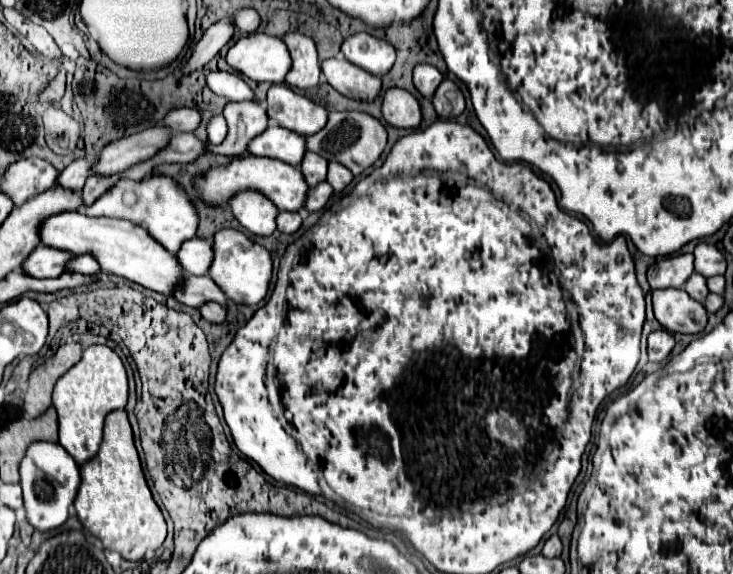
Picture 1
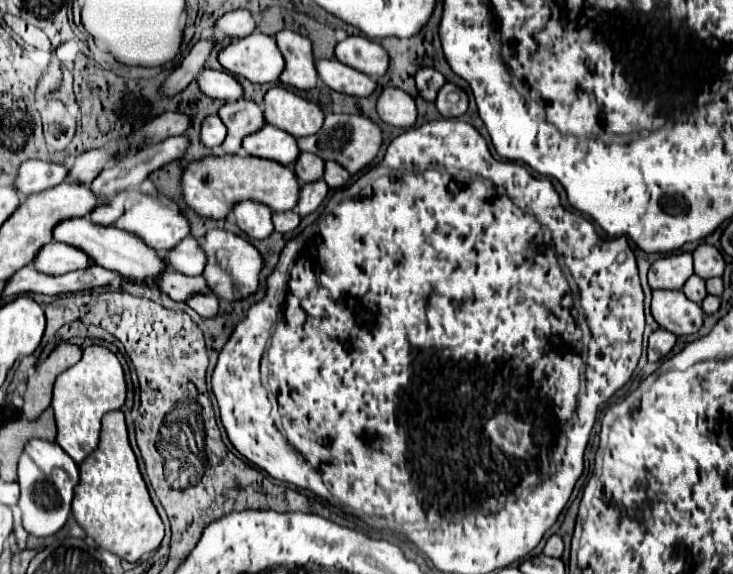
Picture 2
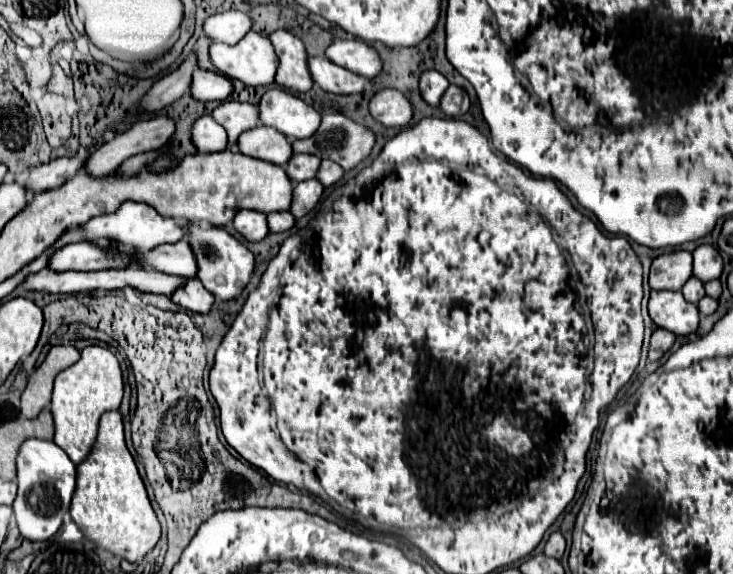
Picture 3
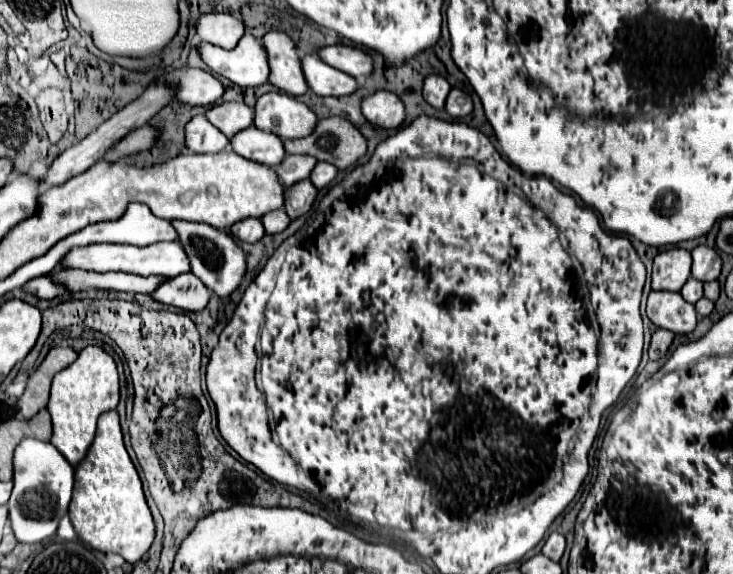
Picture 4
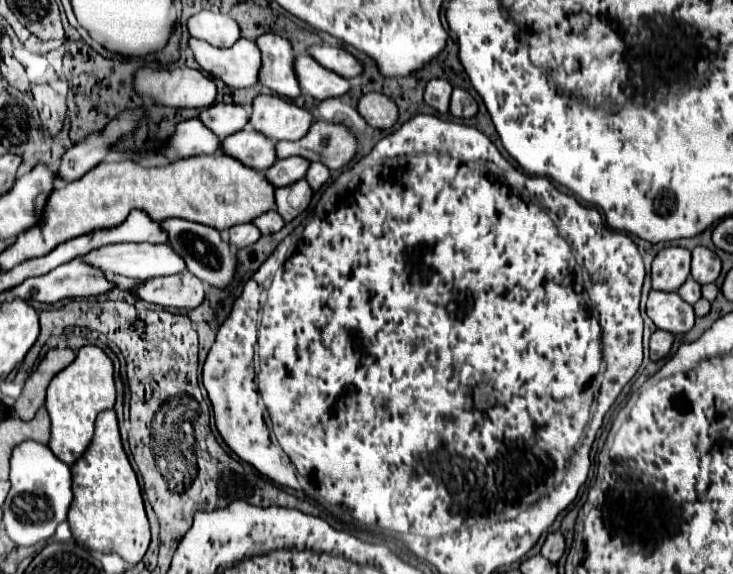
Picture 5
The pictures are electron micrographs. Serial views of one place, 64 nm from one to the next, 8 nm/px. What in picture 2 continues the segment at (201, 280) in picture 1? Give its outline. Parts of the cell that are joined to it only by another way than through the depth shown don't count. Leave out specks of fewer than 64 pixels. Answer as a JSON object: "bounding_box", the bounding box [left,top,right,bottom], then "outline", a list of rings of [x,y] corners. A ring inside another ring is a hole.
{"bounding_box":[156,270,212,302],"outline":[[[168,270],[160,278],[162,280],[156,282],[156,286],[176,302],[186,302],[186,298],[192,298],[198,294],[212,294],[210,286],[206,286],[206,280],[202,276],[186,276],[186,274]]]}

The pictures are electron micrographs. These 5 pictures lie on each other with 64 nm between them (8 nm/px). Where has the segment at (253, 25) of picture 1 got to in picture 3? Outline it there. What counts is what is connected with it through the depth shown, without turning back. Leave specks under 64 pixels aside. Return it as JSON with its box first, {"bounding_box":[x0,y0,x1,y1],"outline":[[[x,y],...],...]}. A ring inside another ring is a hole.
{"bounding_box":[204,10,252,44],"outline":[[[230,10],[230,12],[222,12],[216,16],[210,16],[204,22],[204,32],[224,44],[236,44],[240,38],[244,38],[244,34],[252,28],[250,22],[250,14],[238,12],[238,10]]]}

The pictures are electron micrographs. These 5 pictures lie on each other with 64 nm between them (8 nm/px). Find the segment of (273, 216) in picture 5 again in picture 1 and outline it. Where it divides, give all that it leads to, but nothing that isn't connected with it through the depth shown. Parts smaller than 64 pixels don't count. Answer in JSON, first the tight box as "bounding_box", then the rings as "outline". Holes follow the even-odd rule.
{"bounding_box":[278,212,302,234],"outline":[[[280,212],[278,214],[278,230],[286,234],[294,234],[302,226],[302,218],[298,212]]]}

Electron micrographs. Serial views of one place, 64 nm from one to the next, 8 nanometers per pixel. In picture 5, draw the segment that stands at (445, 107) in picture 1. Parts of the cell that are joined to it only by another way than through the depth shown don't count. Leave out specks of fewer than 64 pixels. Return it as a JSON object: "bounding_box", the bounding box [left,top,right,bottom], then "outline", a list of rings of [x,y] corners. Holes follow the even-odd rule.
{"bounding_box":[450,88,478,118],"outline":[[[454,88],[450,98],[450,114],[456,118],[470,118],[478,112],[476,100],[462,88]]]}

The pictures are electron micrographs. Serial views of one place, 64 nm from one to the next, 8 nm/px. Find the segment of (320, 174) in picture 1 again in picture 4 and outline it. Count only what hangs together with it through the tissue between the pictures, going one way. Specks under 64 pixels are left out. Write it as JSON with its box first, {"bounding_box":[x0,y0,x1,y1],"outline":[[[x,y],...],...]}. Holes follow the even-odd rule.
{"bounding_box":[276,156,318,186],"outline":[[[286,156],[282,160],[282,164],[276,166],[276,172],[284,186],[292,186],[300,180],[306,180],[310,176],[310,172],[314,170],[316,162],[318,160],[310,158],[310,156]]]}

